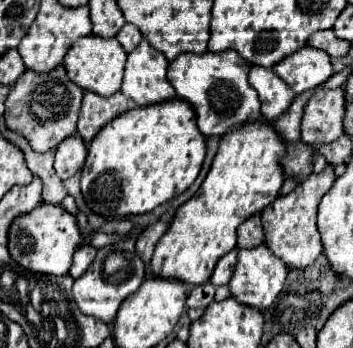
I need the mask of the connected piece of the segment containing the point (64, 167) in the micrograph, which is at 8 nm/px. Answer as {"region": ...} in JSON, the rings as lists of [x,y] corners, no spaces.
{"region":[[[71,135],[61,145],[57,145],[55,155],[55,171],[61,179],[69,179],[75,171],[79,171],[87,157],[87,145],[79,135]]]}

